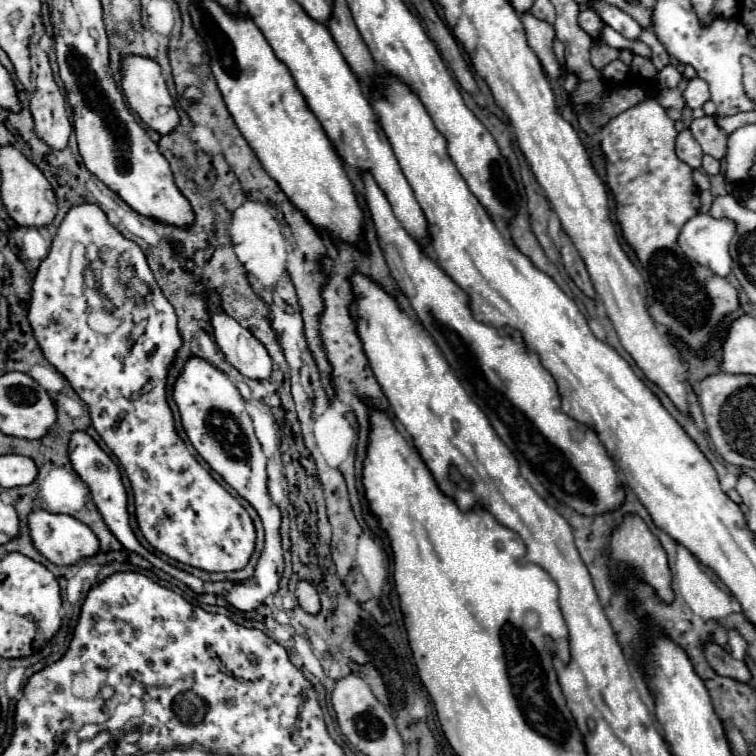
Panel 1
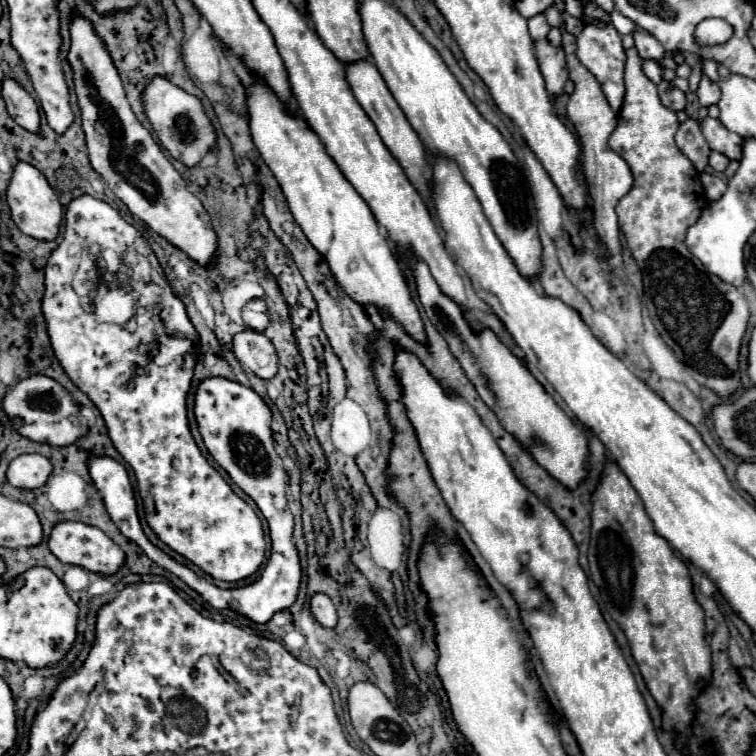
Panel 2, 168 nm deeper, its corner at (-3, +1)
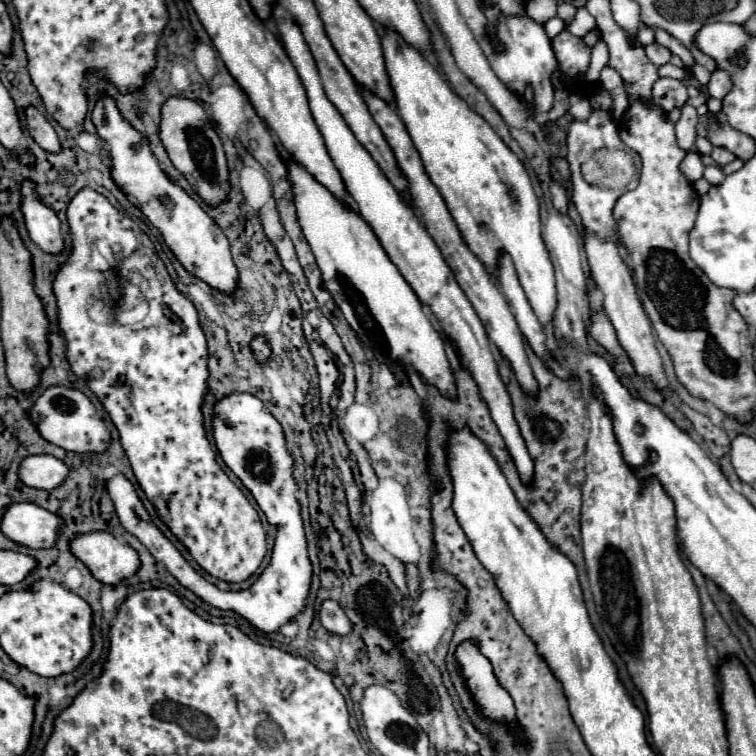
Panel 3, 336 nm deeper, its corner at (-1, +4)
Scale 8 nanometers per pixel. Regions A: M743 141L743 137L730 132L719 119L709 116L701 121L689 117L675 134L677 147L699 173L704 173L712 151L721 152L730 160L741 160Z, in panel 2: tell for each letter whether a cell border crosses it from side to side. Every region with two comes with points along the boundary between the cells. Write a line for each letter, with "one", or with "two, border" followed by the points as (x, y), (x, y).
A: two, border (700, 121), (699, 129), (706, 144), (712, 150)

